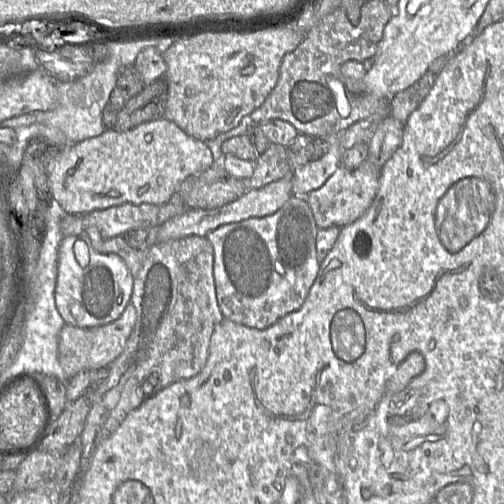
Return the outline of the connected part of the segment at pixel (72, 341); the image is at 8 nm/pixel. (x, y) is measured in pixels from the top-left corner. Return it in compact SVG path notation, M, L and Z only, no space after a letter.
M130 302L115 321L96 327L81 328L65 324L59 333L58 359L67 380L80 371L99 369L109 365L120 356L134 329L137 313Z

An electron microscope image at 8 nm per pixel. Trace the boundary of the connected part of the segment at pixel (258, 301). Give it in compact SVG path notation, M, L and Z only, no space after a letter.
M292 196L274 214L227 224L208 233L206 238L214 253L217 302L223 317L249 328L263 330L300 309L320 268L316 252L317 232L317 224L305 197Z

